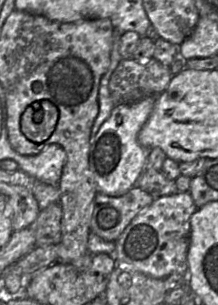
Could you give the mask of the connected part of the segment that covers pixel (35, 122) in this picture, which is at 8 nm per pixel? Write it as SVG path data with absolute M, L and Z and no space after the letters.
M35 101L22 114L21 130L29 140L42 143L51 137L58 120L59 110L51 101Z

